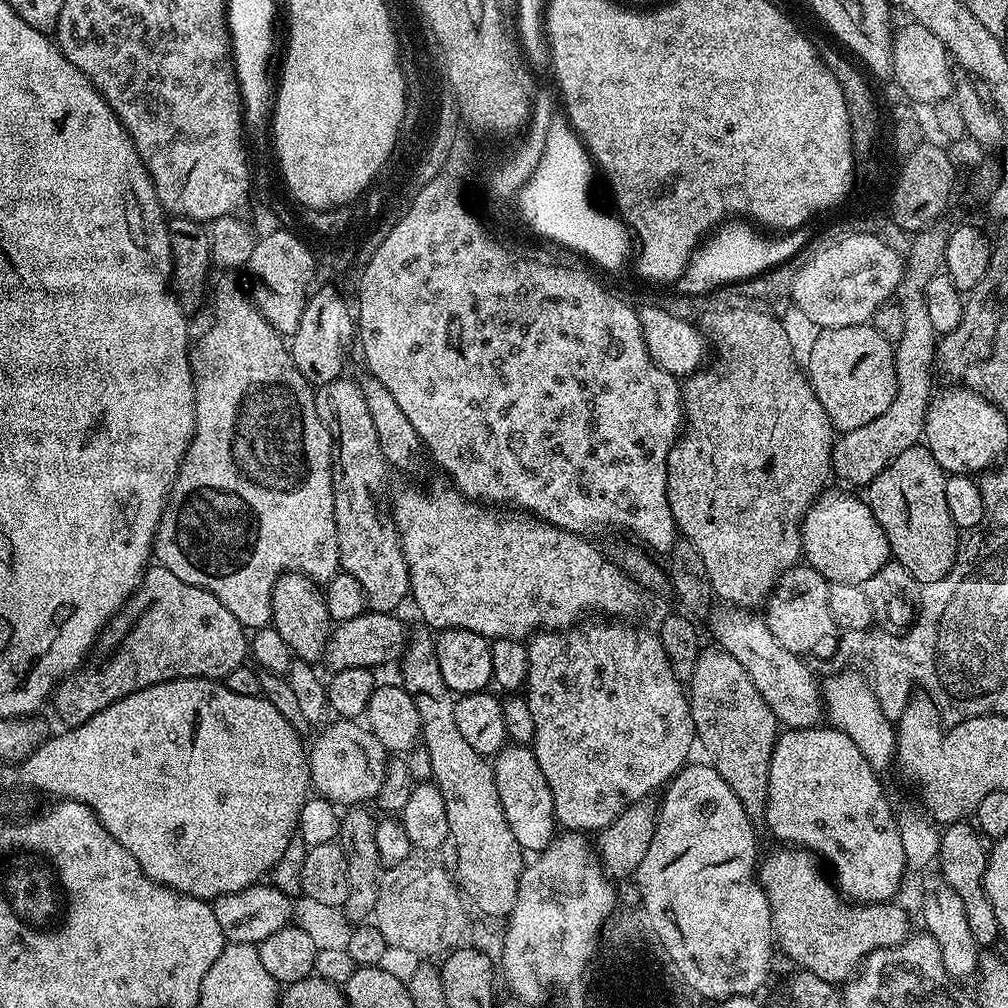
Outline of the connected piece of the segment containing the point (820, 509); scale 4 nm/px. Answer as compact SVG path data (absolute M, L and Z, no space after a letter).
M825 490L812 502L800 524L800 546L809 568L818 570L831 583L846 582L863 586L884 564L889 563L888 539L878 526L867 499L848 492Z

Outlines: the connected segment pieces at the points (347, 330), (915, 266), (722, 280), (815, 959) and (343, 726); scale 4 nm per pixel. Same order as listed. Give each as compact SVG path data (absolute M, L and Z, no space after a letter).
M332 288L321 292L313 291L308 298L308 305L302 310L302 322L298 330L290 337L290 347L294 366L302 370L308 383L313 386L329 384L341 379L344 359L348 356L348 347L353 347L354 337L358 332L358 320L354 308L347 304Z
M933 226L924 229L923 232L915 233L911 237L912 249L906 252L906 271L898 293L898 303L904 315L904 333L900 341L894 345L896 349L896 373L898 374L898 390L894 402L890 402L888 409L880 417L874 418L874 422L870 422L858 430L843 433L833 443L832 476L835 479L845 480L848 484L861 484L861 486L872 484L874 478L878 478L878 474L882 474L882 470L886 470L886 466L890 466L890 462L894 462L894 458L898 458L898 454L902 454L905 450L910 450L914 445L921 443L928 405L934 396L934 391L932 392L932 368L934 372L938 333L930 322L930 314L926 310L924 295L926 294L926 286L930 286L930 278L941 275L944 268L946 236L943 231L940 233L938 229L939 227Z
M725 222L715 229L701 243L700 247L693 252L692 257L688 260L684 272L680 279L675 281L674 288L677 288L684 296L704 296L707 292L712 292L715 288L724 288L727 284L736 284L753 280L765 272L771 272L773 268L780 267L781 264L787 264L795 261L795 256L806 249L810 244L810 233L807 227L793 228L792 231L783 234L769 234L759 227L753 226L748 222Z
M780 846L765 860L763 857L758 879L772 911L772 931L779 951L781 948L797 969L836 984L840 960L859 961L875 948L900 944L908 939L910 929L907 910L899 908L896 902L849 906L823 871L821 861L813 853L799 846Z
M352 718L333 719L323 731L325 732L310 744L308 752L311 787L337 806L360 806L375 801L378 790L382 790L390 759L382 742L378 742L371 728Z

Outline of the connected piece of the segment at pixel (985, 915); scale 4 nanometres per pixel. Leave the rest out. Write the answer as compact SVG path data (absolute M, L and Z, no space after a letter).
M961 822L959 824L949 824L940 833L940 853L938 857L939 875L944 877L944 881L950 886L954 886L958 898L962 898L962 906L966 906L966 922L970 922L970 934L974 934L976 943L981 946L997 943L1000 940L1000 927L998 918L994 916L994 906L990 906L990 898L984 889L984 871L988 865L988 852L981 833L977 831L971 823Z

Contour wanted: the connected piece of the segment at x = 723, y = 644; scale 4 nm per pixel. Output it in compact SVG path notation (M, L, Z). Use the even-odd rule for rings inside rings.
M728 606L723 610L725 612L718 613L708 624L713 636L720 643L717 645L738 658L742 670L750 674L750 682L758 686L758 694L766 698L766 706L770 706L777 721L785 729L817 727L826 712L822 684L819 679L816 681L817 673L812 673L800 661L803 659L797 653L786 650L786 646L781 646L779 642L774 642L763 615L735 606Z

